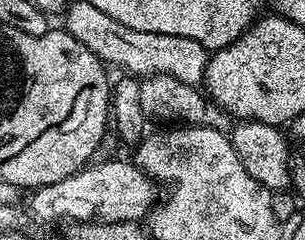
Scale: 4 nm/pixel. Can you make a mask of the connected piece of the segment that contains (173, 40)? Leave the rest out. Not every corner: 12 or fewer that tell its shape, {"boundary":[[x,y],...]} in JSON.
{"boundary":[[113,23],[103,63],[194,86],[210,54],[184,36]]}

